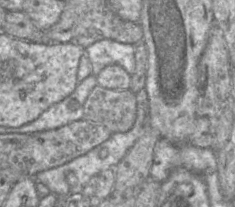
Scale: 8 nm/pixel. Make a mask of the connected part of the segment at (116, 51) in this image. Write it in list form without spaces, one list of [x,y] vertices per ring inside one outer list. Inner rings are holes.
[[[110,39],[93,43],[85,49],[80,59],[77,72],[78,83],[91,75],[97,76],[105,67],[112,64],[122,66],[131,76],[135,71],[135,50],[135,45]]]

